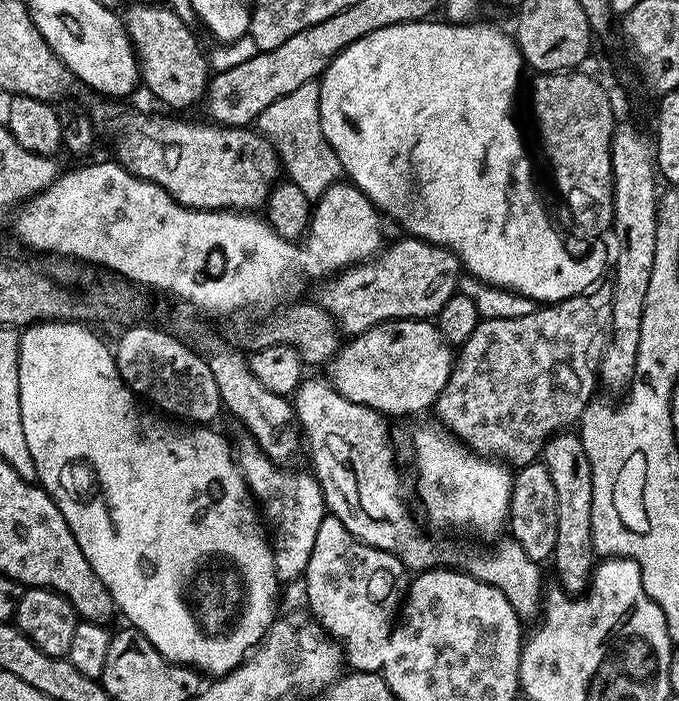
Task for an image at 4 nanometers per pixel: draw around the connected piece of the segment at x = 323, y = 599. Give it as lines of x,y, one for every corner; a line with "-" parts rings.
325,515
322,526
318,526
318,538
314,538
314,550
302,577
304,592
308,595
311,619
315,620
337,644
340,645
347,667
357,672
380,672
383,669
386,645
398,619
402,601
410,583
409,569
398,557
381,548
364,544
338,518

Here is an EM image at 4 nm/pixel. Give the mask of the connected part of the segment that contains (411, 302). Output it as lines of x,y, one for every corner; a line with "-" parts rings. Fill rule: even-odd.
404,238
408,240
400,240
397,244
392,244
383,249
375,258
364,261
363,264
354,264
344,271
336,273
323,285
324,289
320,292
318,303
320,307
325,308
328,313
336,320
341,333
347,334
349,337
360,336
363,332
369,332
374,326
385,324
391,320
426,320
429,318
439,317
440,311
446,306
446,302
450,302
450,298
457,295
458,285
462,279
462,265
459,256
451,252
449,248
443,248
437,244
432,244
429,240
421,240
419,238

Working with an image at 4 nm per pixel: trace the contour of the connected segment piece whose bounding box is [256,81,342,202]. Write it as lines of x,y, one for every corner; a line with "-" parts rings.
317,81
304,83
293,94
271,103
259,115
256,126
280,155
283,175
292,180
294,186
298,186
298,190
306,194
308,200
320,200
326,190
330,190
330,186
334,186
341,179
342,169
338,154
334,154
330,142
326,142
322,134
320,86

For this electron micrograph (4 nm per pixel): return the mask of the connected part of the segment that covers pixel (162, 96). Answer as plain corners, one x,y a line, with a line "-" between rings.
136,4
128,13
122,16
124,28
128,31
128,38
132,42
132,48
136,51
136,64
140,68
140,80
165,104
168,108
192,108
201,103
204,93
208,91
210,79
210,60
200,49
196,41
193,29
178,14
174,14
171,6
164,8
160,4

